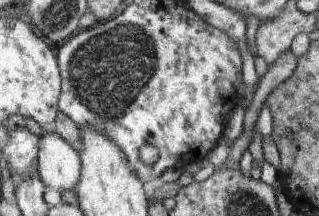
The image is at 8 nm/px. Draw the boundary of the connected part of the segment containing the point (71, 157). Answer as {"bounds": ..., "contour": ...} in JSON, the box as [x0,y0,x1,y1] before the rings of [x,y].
{"bounds":[38,128,82,192],"contour":[[[54,128],[44,131],[40,138],[38,170],[48,188],[61,192],[73,189],[82,169],[80,152]]]}

